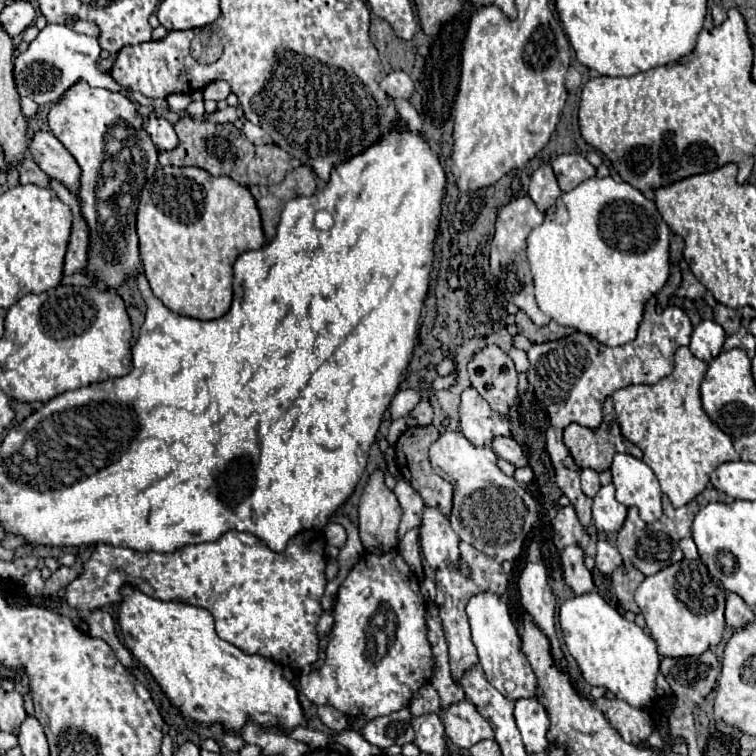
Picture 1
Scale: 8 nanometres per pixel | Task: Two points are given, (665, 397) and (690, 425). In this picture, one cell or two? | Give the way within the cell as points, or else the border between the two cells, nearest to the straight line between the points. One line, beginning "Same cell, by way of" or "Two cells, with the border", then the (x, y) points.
Same cell, by way of (685, 423)

